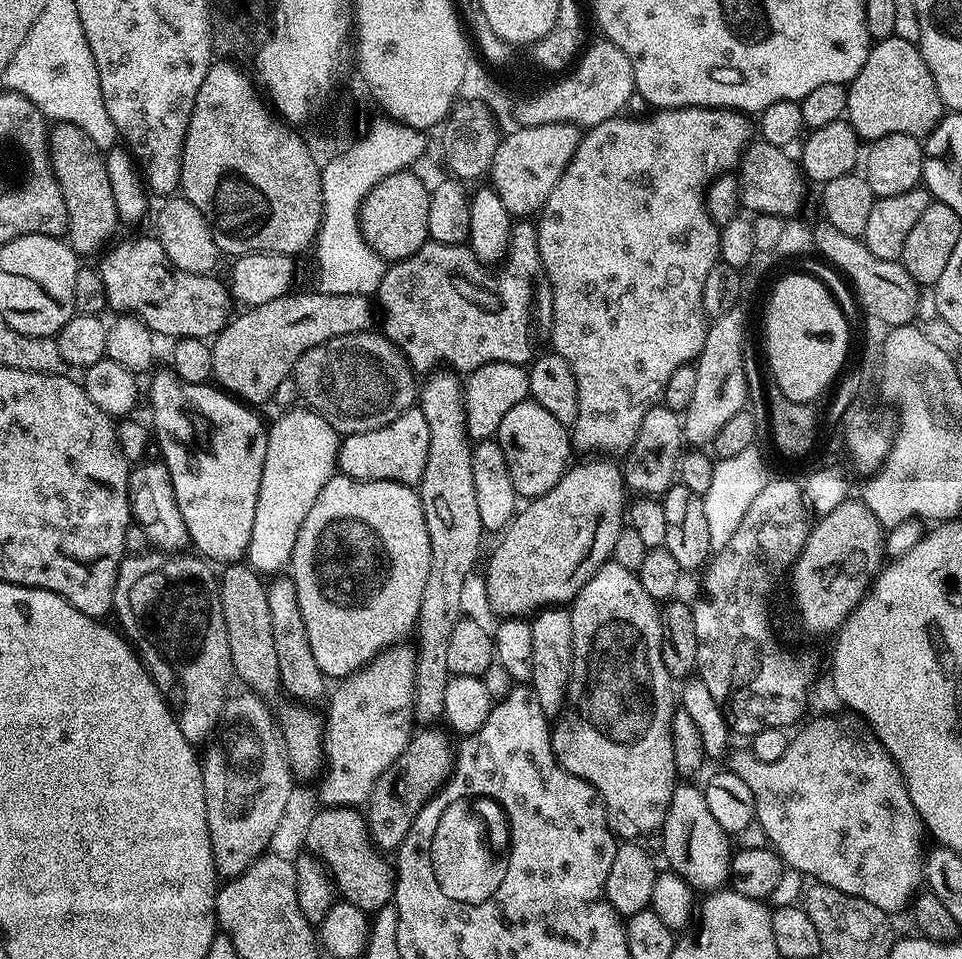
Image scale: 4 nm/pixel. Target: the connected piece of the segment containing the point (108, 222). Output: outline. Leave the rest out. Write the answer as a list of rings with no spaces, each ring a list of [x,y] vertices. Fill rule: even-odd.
[[[60,121],[49,129],[48,151],[52,175],[62,190],[66,205],[67,242],[79,256],[99,253],[120,224],[105,168],[105,155],[78,126]]]

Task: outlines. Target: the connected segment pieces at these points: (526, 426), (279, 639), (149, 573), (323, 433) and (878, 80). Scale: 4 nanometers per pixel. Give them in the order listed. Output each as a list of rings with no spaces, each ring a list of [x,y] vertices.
[[[531,398],[518,402],[518,406],[507,412],[494,439],[502,446],[502,454],[506,454],[506,466],[510,466],[510,478],[520,498],[546,494],[563,478],[574,456],[569,429]]]
[[[280,574],[269,579],[266,587],[270,602],[270,626],[274,629],[274,651],[278,653],[281,687],[285,693],[288,691],[292,695],[289,697],[302,702],[312,702],[315,696],[323,694],[326,677],[314,659],[314,650],[310,650],[310,638],[306,638],[306,622],[302,622],[302,610],[298,606],[298,590],[291,575],[288,574]]]
[[[156,550],[125,555],[120,562],[120,573],[116,576],[112,607],[114,616],[120,619],[123,635],[134,645],[153,682],[176,715],[178,730],[182,730],[183,736],[192,745],[204,746],[213,739],[225,715],[224,699],[228,696],[228,683],[233,683],[234,673],[217,573],[212,573],[213,565],[203,556],[188,555],[168,554],[163,557],[164,561],[160,561],[161,553]]]
[[[307,406],[293,407],[270,424],[266,462],[262,466],[262,486],[258,486],[254,530],[246,557],[247,563],[257,572],[274,574],[291,565],[298,530],[302,530],[302,522],[306,522],[314,498],[322,494],[322,486],[326,486],[331,476],[337,475],[336,459],[341,439],[341,433],[335,432],[330,422]]]
[[[897,36],[877,40],[869,47],[862,70],[858,70],[847,89],[846,119],[864,142],[890,134],[927,138],[946,115],[938,86],[934,86],[934,78],[919,47]]]

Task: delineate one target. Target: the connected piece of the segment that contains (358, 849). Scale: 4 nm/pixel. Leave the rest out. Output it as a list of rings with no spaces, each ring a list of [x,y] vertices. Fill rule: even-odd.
[[[324,806],[319,810],[321,812],[314,813],[304,828],[303,847],[324,863],[335,883],[335,891],[347,903],[369,914],[393,903],[396,869],[393,861],[384,857],[387,855],[368,833],[365,813],[356,806]]]

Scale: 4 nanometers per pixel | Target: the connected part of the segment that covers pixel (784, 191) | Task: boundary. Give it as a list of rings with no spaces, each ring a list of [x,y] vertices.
[[[757,139],[748,145],[743,156],[740,157],[738,165],[740,203],[749,213],[785,218],[799,214],[800,207],[804,204],[806,177],[801,172],[799,163],[793,157],[791,160],[788,154],[785,149]]]

